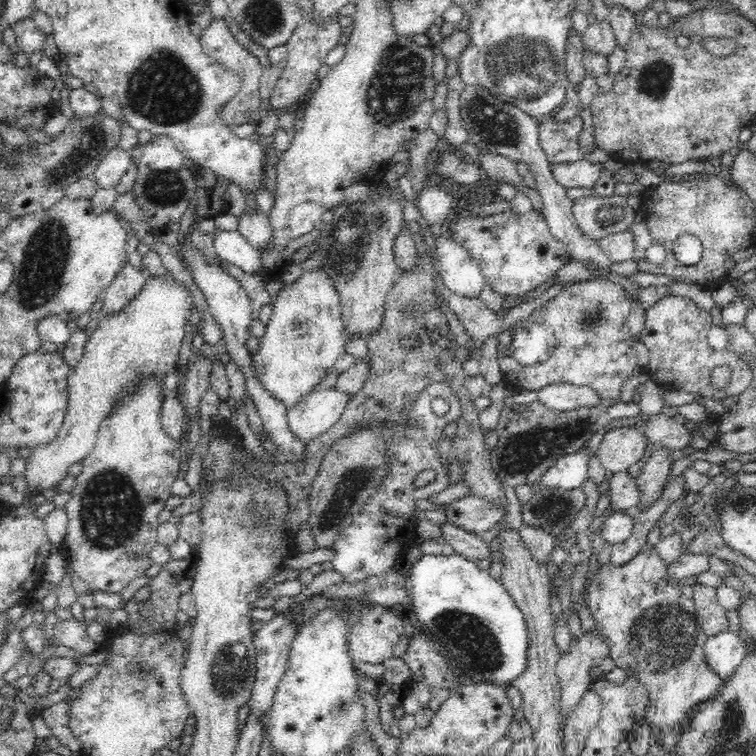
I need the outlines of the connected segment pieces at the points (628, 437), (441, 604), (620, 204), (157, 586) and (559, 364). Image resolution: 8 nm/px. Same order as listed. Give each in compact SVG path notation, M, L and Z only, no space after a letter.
M614 427L604 434L596 456L600 459L608 476L627 472L642 460L648 439L642 428Z
M423 553L410 568L408 584L413 587L409 609L414 611L420 624L461 674L462 685L488 683L505 687L526 671L530 639L525 616L504 584L496 582L496 579L488 574L488 570L480 570L476 562L456 553L449 556Z
M591 194L573 201L573 216L578 229L592 240L601 240L610 234L625 232L635 220L626 196Z
M198 542L196 546L192 546L191 552L193 555L189 555L190 557L185 559L171 559L154 578L150 578L146 585L150 588L150 598L148 598L148 604L152 607L152 616L150 616L150 618L141 618L141 616L139 616L139 610L143 607L144 602L135 601L133 596L124 604L123 609L128 614L128 624L134 627L136 631L146 634L150 632L150 628L158 630L158 628L162 628L162 626L164 626L164 628L172 628L172 626L179 625L176 620L176 612L179 610L178 598L180 598L184 592L191 590L191 584L195 577L195 565L199 544L200 542Z
M603 277L582 282L563 290L546 305L537 308L528 318L515 327L542 323L550 327L556 339L556 349L546 362L535 366L523 366L513 356L511 342L513 328L497 336L498 363L503 381L514 390L540 390L548 384L562 382L574 386L587 386L600 394L604 405L619 401L620 388L626 378L640 366L632 351L632 339L625 322L630 314L631 300L619 285Z

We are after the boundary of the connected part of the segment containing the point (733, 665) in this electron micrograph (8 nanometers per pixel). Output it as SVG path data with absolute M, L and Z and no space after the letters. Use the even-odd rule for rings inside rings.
M726 630L706 639L704 654L710 669L725 682L738 668L747 650L738 633Z

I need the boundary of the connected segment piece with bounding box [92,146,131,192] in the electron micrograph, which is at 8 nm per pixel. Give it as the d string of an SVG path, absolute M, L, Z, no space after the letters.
M116 146L107 152L92 176L100 192L106 188L118 186L120 178L126 174L130 163L131 158L126 150Z

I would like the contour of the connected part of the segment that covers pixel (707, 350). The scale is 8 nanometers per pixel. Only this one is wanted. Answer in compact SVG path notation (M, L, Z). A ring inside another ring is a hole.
M671 295L658 300L648 308L641 339L649 349L650 364L646 373L662 382L663 388L680 389L694 396L722 399L742 394L750 386L751 377L741 358L726 349L713 350L707 341L707 334L713 326L710 311L700 308L686 298ZM718 366L732 368L730 384L724 390L716 390L710 382L710 373Z

